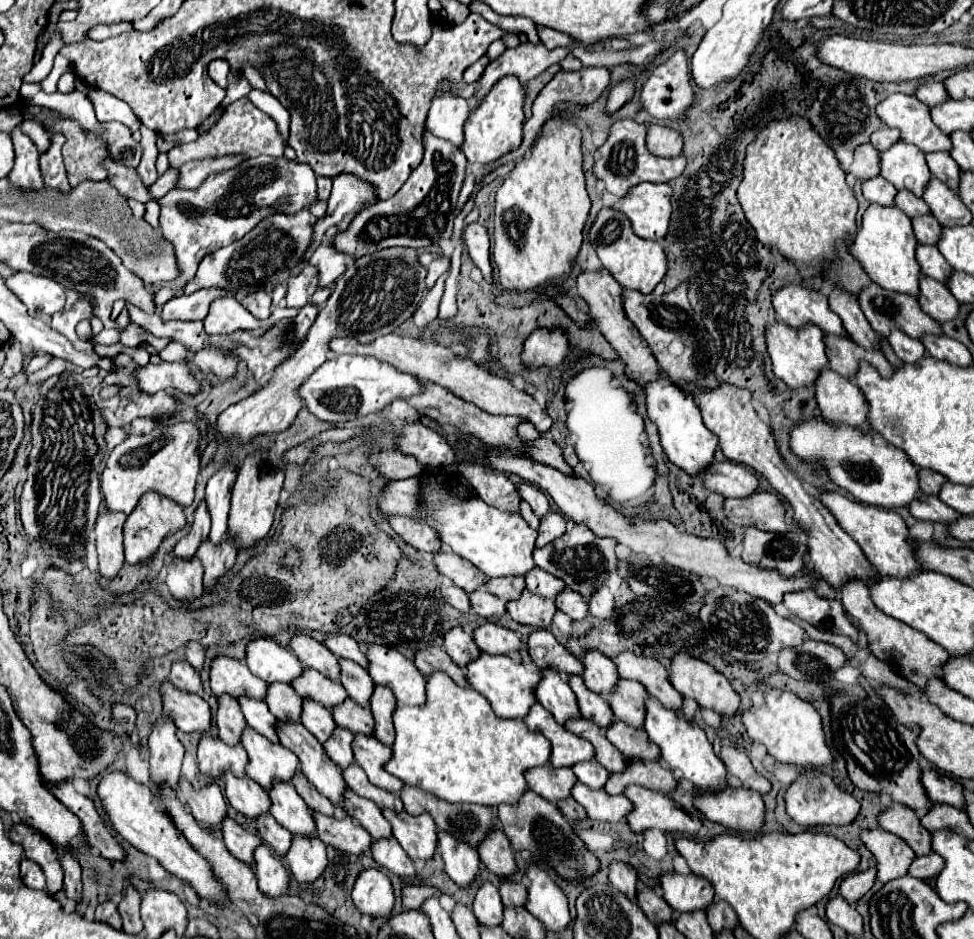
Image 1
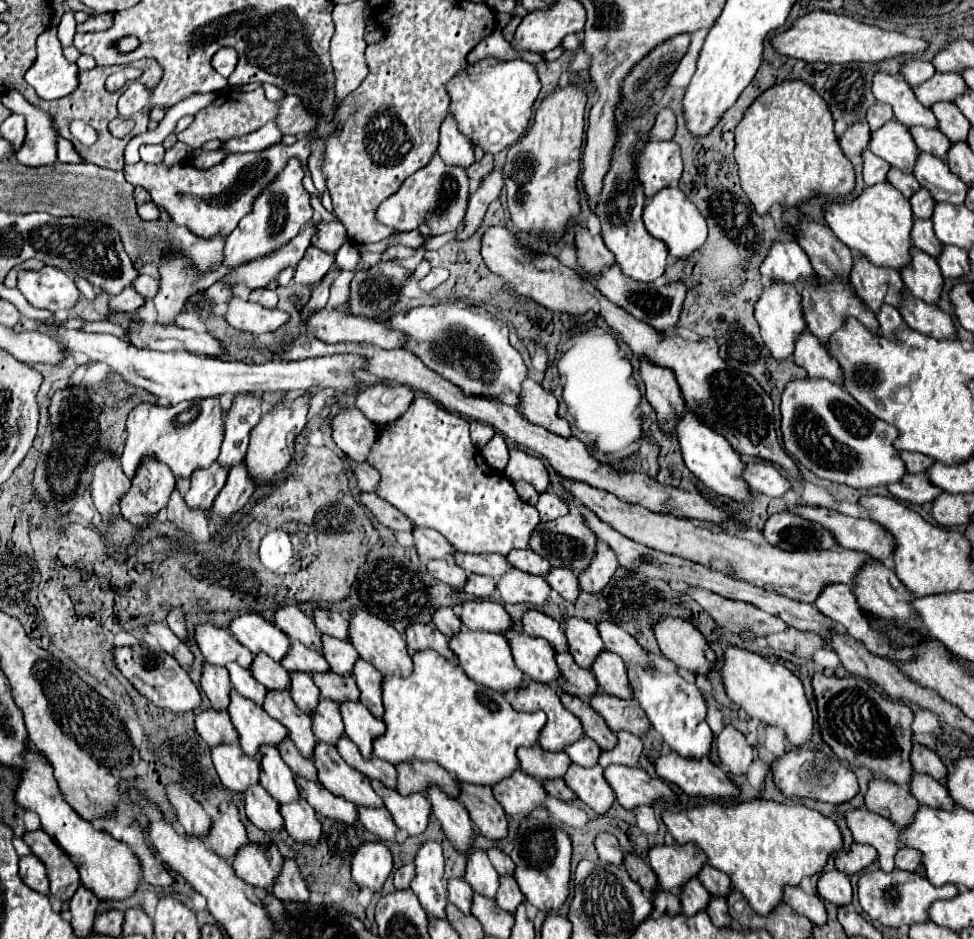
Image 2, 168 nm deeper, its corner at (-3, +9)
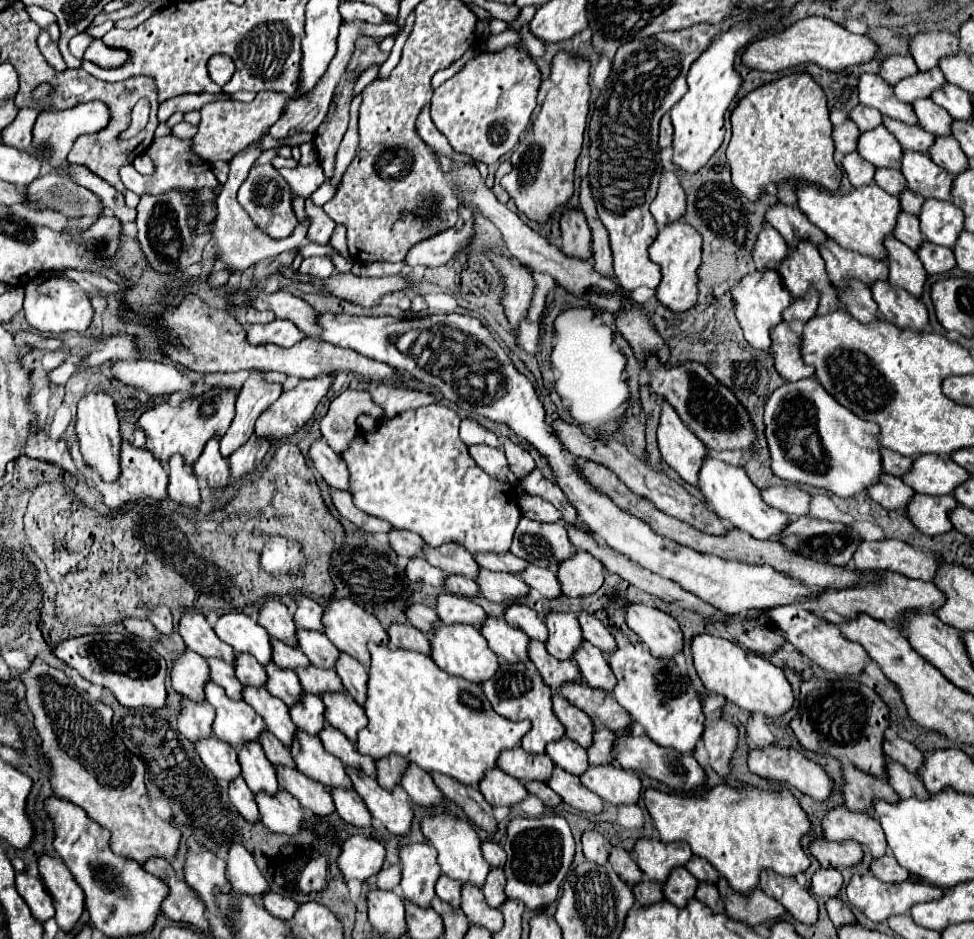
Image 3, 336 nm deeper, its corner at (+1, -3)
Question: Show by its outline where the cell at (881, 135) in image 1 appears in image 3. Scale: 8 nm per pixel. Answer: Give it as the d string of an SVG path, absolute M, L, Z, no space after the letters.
M857 105L851 111L851 119L859 127L859 131L869 131L869 129L873 129L873 127L883 123L883 115L877 113L877 109L871 109L867 105Z

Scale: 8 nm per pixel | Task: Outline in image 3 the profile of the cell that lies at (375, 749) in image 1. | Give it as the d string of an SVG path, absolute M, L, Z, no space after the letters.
M325 693L325 719L337 731L341 731L353 745L357 743L357 733L367 725L365 711L353 701L349 693Z

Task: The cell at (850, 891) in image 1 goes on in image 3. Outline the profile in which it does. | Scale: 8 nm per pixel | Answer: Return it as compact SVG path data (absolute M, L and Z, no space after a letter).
M827 839L813 841L811 853L825 869L827 867L833 867L833 869L855 867L863 861L863 847L857 841L843 841L843 843L833 843Z

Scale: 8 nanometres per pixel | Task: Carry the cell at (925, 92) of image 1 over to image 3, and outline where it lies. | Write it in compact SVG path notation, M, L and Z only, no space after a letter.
M891 55L881 63L881 77L893 87L897 81L905 77L913 77L913 73L919 73L915 61L911 57L901 57L901 55Z

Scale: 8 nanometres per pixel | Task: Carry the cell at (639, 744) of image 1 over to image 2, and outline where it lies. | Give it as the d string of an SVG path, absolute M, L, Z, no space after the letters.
M597 691L595 695L591 695L589 703L605 719L609 729L615 733L619 729L625 729L639 737L651 727L649 719L645 717L645 711L633 699L619 699L603 691Z

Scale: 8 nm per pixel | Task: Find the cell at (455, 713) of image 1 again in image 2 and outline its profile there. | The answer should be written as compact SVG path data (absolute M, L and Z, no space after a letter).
M425 649L419 653L411 653L413 657L413 671L409 677L401 677L397 673L383 677L383 723L385 733L373 739L373 753L375 757L389 761L389 763L401 763L401 761L435 761L441 767L445 767L451 777L473 783L473 785L495 785L497 781L509 777L515 769L519 769L519 761L515 751L519 747L533 747L537 745L537 733L545 725L545 713L519 713L515 711L509 701L503 697L503 693L491 691L483 685L477 685L469 677L465 677L465 671L445 657L441 657L433 649Z

